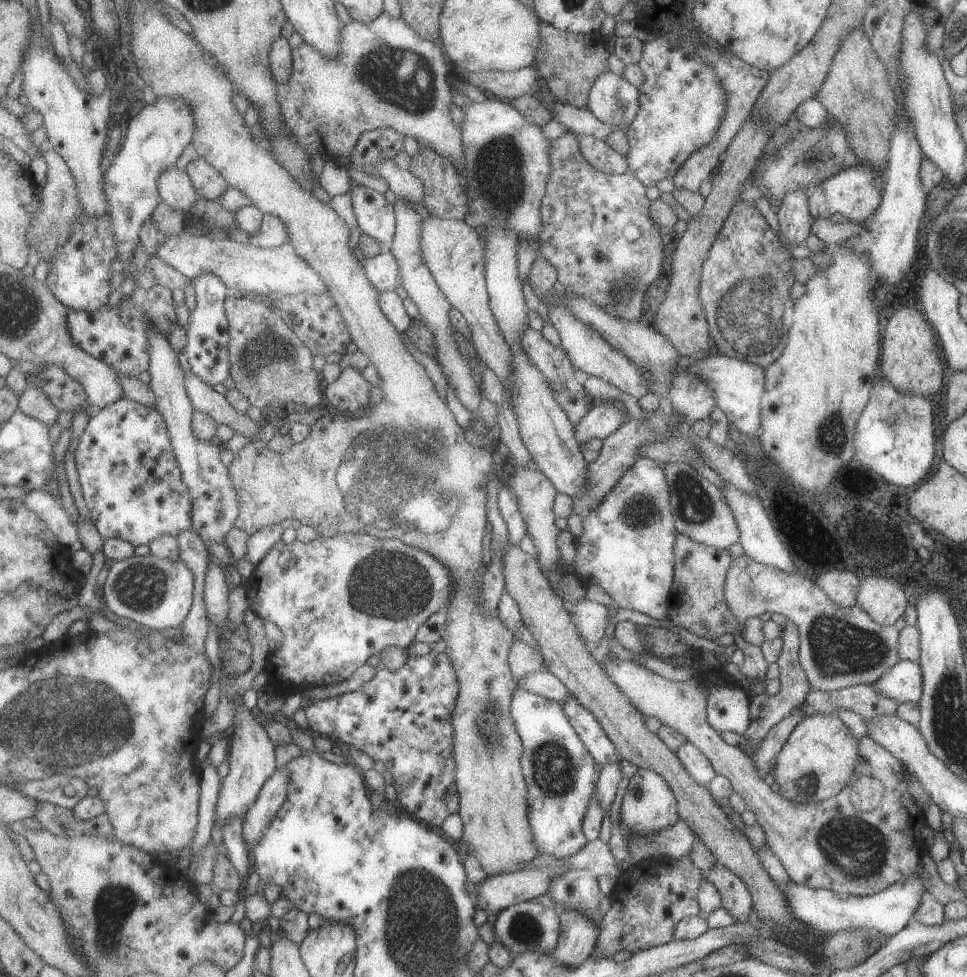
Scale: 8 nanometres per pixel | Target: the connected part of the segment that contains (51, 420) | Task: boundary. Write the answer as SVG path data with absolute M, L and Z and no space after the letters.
M30 383L25 394L20 397L19 410L44 422L48 427L57 424L57 420L59 420L59 410L51 399L39 387Z

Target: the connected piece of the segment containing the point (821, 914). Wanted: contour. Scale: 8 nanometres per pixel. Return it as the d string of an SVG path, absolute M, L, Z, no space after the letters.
M917 874L901 878L886 889L865 896L835 894L829 889L814 889L791 880L775 884L784 896L784 901L791 911L792 917L813 931L825 935L845 929L864 928L876 930L878 933L890 937L899 932L913 918L920 896L925 892L923 882Z

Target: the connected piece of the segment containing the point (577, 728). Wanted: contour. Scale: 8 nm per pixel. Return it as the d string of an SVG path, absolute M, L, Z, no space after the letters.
M567 695L560 707L565 718L568 718L571 728L599 766L605 766L617 760L618 754L615 747L599 726L594 715L581 706L573 695Z

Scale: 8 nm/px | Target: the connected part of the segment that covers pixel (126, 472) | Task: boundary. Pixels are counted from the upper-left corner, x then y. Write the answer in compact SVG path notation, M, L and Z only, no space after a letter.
M129 398L95 411L75 451L79 481L86 506L94 525L106 538L123 539L133 546L149 545L165 535L177 537L193 526L192 498L182 477L182 470L175 456L166 418L156 407L148 407Z

